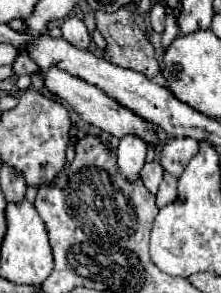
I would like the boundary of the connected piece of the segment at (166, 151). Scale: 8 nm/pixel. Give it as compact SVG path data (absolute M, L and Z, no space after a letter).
M171 138L167 144L161 146L161 166L165 172L179 178L187 168L189 160L197 154L199 142L193 138Z

